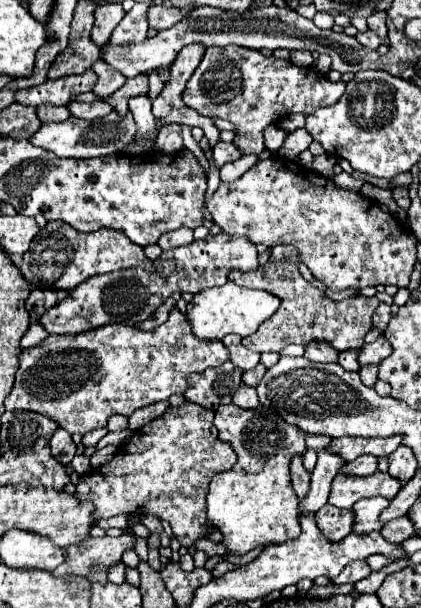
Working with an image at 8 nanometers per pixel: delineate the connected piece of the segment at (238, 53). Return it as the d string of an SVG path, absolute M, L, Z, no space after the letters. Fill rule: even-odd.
M210 46L210 48L206 48L206 54L204 54L200 66L196 68L192 78L188 80L182 98L184 98L184 104L188 108L196 110L202 116L222 118L222 120L230 120L232 124L236 124L240 134L236 134L234 144L238 148L242 148L244 154L260 154L264 150L262 132L264 132L266 126L276 124L278 118L282 118L286 114L310 116L322 106L336 104L344 92L346 92L346 82L344 80L330 82L324 74L316 72L314 68L294 66L290 60L264 56L258 50L248 50L248 48L238 48L238 46L226 46L226 48Z

